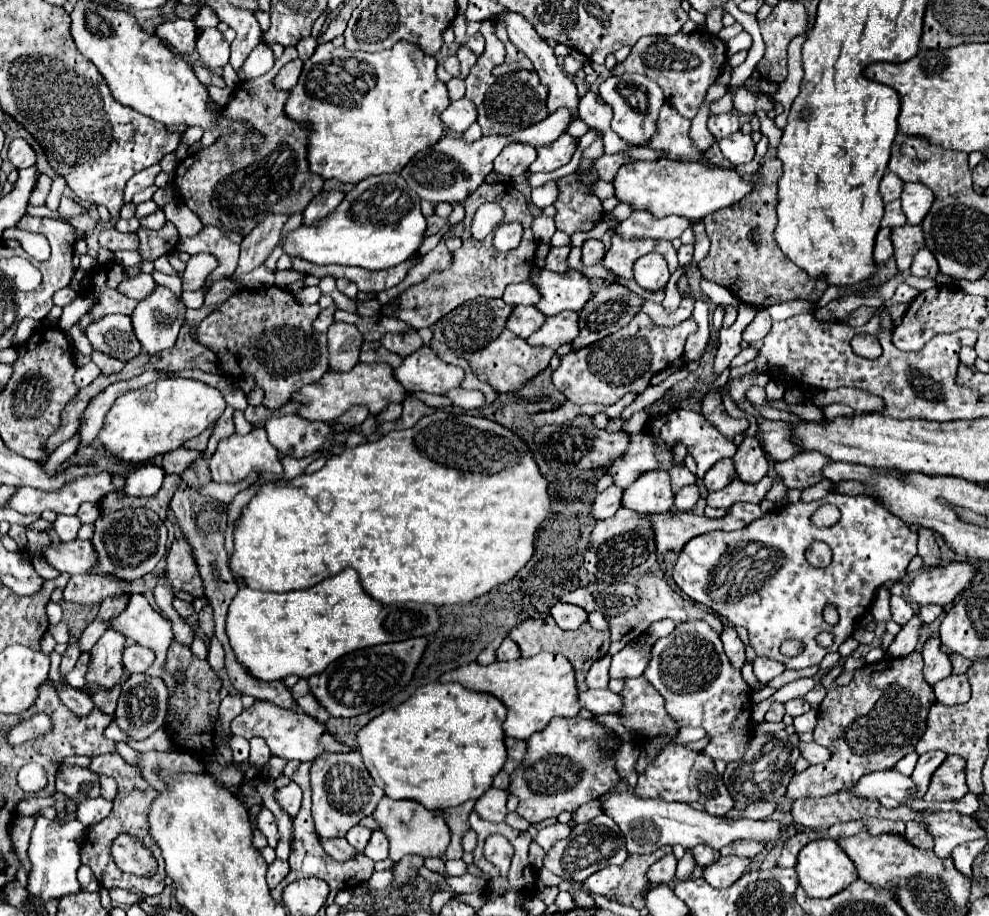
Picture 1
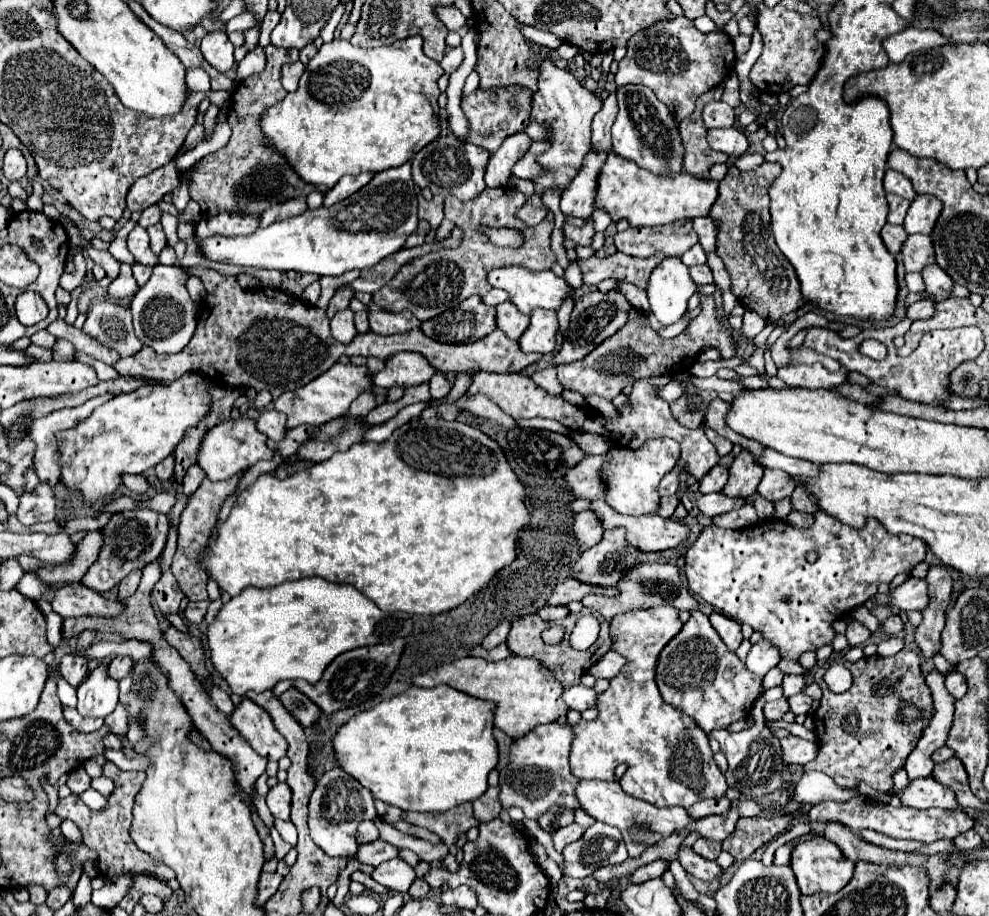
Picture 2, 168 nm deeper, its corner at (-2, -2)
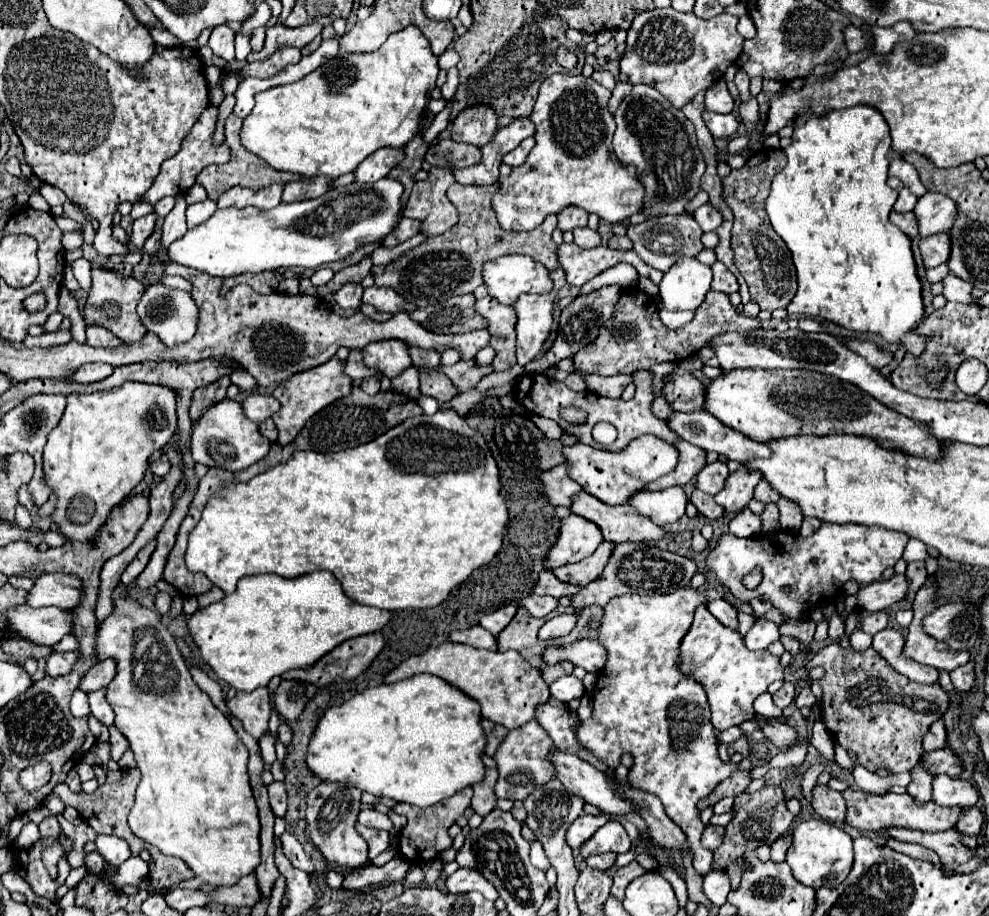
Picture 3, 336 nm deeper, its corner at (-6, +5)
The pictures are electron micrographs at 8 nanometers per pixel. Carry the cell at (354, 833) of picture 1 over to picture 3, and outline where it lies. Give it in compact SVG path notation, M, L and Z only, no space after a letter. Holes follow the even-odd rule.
M361 810L359 812L359 822L363 826L371 826L371 828L377 828L377 830L391 830L393 828L389 816L387 814L379 814L375 810Z

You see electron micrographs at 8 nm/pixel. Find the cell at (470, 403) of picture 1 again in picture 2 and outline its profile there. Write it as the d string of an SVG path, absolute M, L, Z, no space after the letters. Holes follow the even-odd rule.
M437 372L436 375L433 376L429 383L429 386L431 398L434 400L445 398L452 388L445 375L441 372Z

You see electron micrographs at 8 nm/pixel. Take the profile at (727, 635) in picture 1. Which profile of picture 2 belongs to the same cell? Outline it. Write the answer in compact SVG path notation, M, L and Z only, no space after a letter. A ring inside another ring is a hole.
M711 613L709 615L711 619L711 625L713 629L719 633L719 637L723 639L723 643L727 645L729 651L737 651L741 641L743 641L743 635L741 635L741 625L721 613Z

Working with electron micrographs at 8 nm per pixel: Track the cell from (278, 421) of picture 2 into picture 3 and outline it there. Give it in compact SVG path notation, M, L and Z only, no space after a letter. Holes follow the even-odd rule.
M265 392L249 394L241 402L241 406L243 406L243 414L253 422L263 422L279 410L279 402L271 394L265 394Z

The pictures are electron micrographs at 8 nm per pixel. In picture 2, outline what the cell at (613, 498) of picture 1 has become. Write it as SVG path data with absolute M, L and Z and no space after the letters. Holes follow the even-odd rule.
M583 511L575 515L575 535L581 543L581 549L585 551L587 547L593 547L595 543L599 543L601 535L603 535L603 523L599 519L599 515L595 515L595 511Z

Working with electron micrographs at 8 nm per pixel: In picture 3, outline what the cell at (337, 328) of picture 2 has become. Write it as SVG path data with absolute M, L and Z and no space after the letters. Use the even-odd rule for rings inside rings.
M347 282L333 296L335 296L335 302L341 308L359 308L361 306L361 294L363 294L363 286L361 284Z

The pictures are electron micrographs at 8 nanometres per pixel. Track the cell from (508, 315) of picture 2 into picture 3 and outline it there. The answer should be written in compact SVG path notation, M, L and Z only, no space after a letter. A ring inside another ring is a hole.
M485 296L483 300L475 302L475 312L481 314L485 320L489 320L489 334L493 336L489 340L489 344L497 350L497 354L491 364L494 371L503 371L517 364L515 360L515 308L513 306L503 306L503 304L495 304L495 300L491 300L491 296Z

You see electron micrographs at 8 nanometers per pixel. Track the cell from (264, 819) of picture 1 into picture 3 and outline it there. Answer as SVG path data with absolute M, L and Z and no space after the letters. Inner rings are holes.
M285 832L285 834L281 836L281 846L283 846L285 856L289 858L289 862L291 862L295 868L299 868L299 870L303 870L303 872L307 872L307 874L313 874L313 872L315 872L313 862L311 862L309 856L303 852L303 846L299 844L299 840L297 840L293 834Z

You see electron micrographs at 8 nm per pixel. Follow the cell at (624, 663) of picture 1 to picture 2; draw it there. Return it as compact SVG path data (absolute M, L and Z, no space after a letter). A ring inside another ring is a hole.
M607 651L607 655L603 655L603 659L599 659L599 663L595 663L595 667L591 667L591 675L595 677L605 677L605 679L613 679L615 675L619 675L623 671L623 667L627 665L627 659L615 651Z

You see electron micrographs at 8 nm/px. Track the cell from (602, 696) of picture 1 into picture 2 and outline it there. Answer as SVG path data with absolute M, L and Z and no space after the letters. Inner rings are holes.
M575 685L563 691L563 699L569 705L569 709L577 709L577 711L585 711L589 707L597 707L597 691L595 689L587 689L585 685Z

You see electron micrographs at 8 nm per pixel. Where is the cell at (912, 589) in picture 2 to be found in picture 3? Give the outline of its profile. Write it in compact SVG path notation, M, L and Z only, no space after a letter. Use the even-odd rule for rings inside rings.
M893 576L891 580L871 582L857 592L857 608L865 612L879 612L889 608L891 604L905 598L907 580L905 576Z

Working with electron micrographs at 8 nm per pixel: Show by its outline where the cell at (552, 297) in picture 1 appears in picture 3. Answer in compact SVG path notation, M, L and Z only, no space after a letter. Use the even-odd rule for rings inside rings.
M501 256L483 266L483 282L487 284L489 296L493 296L501 304L513 304L521 294L545 294L553 290L553 282L549 278L549 270L543 264L535 264L529 256Z

